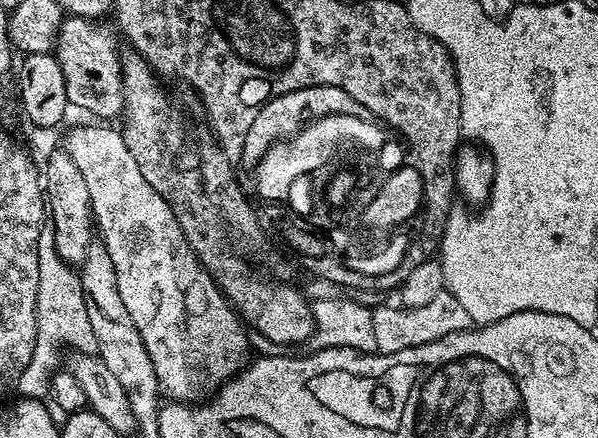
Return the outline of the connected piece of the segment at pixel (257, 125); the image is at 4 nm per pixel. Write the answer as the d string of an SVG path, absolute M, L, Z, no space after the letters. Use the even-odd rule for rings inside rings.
M309 86L271 98L259 108L256 120L252 120L252 128L248 128L248 136L242 149L242 162L258 163L272 143L289 139L311 120L332 113L346 113L348 116L360 117L363 116L364 111L359 102L352 100L352 96L348 96L348 92L331 86Z

